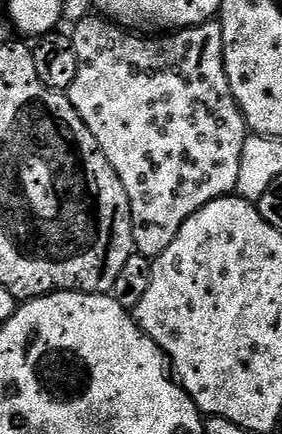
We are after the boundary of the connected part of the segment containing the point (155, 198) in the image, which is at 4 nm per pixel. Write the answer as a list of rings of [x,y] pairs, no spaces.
[[[88,17],[78,20],[74,24],[75,31],[70,32],[73,45],[77,49],[77,77],[73,77],[73,85],[65,92],[70,99],[73,109],[89,125],[89,133],[97,137],[97,145],[105,153],[109,165],[121,177],[121,185],[125,185],[125,193],[129,193],[129,209],[131,210],[131,224],[133,225],[133,241],[138,254],[146,259],[154,260],[169,245],[173,245],[173,237],[181,233],[181,225],[193,217],[209,201],[228,198],[235,191],[237,185],[237,173],[241,173],[241,149],[245,149],[245,141],[249,134],[247,122],[233,97],[233,89],[229,89],[229,77],[225,73],[223,64],[223,24],[219,21],[202,23],[196,27],[185,27],[181,31],[160,34],[158,37],[148,37],[143,33],[132,33],[124,29],[118,23],[112,23],[110,19],[102,17]]]

